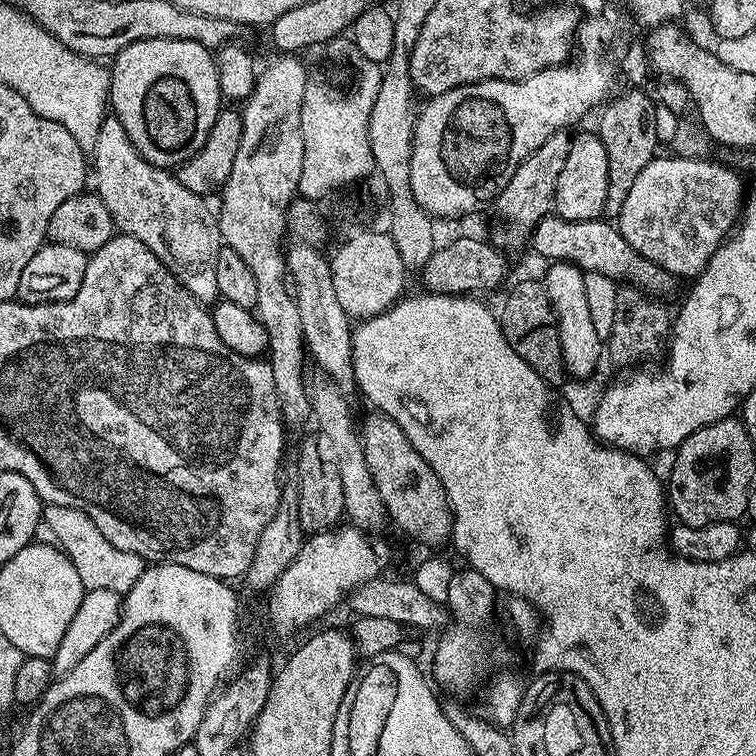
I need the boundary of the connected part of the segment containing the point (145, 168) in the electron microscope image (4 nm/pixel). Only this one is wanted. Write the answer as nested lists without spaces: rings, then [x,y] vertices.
[[[115,114],[105,115],[102,126],[98,130],[98,138],[94,142],[94,146],[90,150],[90,168],[94,173],[94,180],[96,176],[96,185],[94,191],[96,195],[102,198],[102,202],[106,202],[106,210],[110,210],[112,221],[116,223],[117,229],[123,235],[133,236],[138,238],[138,242],[142,242],[142,246],[146,246],[150,250],[150,254],[154,254],[162,262],[162,266],[166,266],[166,270],[170,270],[170,274],[174,279],[180,283],[181,288],[186,289],[194,299],[200,301],[205,306],[211,306],[216,303],[220,296],[218,290],[218,254],[222,247],[220,239],[220,222],[217,213],[208,205],[209,201],[205,197],[194,194],[194,190],[186,190],[186,186],[182,186],[182,182],[178,182],[178,178],[167,168],[159,168],[151,164],[146,158],[142,156],[139,150],[136,149],[134,142],[130,140],[130,134],[126,132],[124,126]]]

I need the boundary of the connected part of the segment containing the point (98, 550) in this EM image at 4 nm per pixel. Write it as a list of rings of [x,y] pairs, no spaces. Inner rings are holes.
[[[44,504],[42,522],[54,529],[56,544],[78,570],[85,590],[112,590],[126,594],[134,586],[134,582],[142,578],[146,567],[145,557],[130,550],[118,550],[110,542],[106,542],[106,538],[102,538],[102,530],[94,526],[88,511],[83,512],[74,506]]]

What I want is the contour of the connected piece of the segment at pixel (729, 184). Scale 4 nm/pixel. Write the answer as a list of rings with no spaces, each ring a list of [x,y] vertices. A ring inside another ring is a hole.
[[[675,154],[663,156],[651,160],[646,170],[634,178],[634,186],[630,194],[626,194],[626,202],[622,202],[618,227],[622,238],[626,238],[626,242],[638,250],[638,254],[662,266],[677,278],[695,278],[735,229],[742,215],[746,187],[740,181],[741,173],[727,163],[715,164],[712,158],[692,159]]]

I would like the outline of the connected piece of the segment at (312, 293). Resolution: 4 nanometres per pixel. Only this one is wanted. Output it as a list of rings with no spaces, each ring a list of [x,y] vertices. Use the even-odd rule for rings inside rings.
[[[293,243],[285,251],[288,272],[292,281],[298,315],[302,318],[302,334],[307,353],[316,356],[319,371],[339,386],[340,391],[352,394],[357,391],[352,365],[352,330],[350,317],[335,296],[332,265],[319,247]]]

